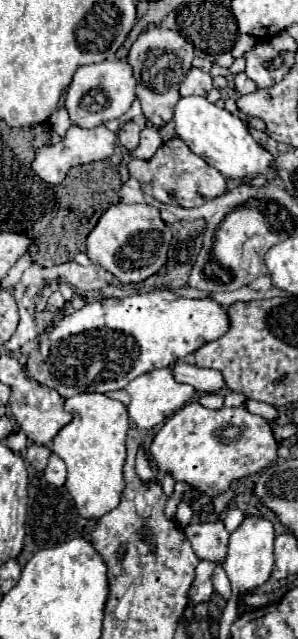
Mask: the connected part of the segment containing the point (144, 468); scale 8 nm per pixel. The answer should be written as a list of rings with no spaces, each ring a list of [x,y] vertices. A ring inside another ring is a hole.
[[[144,445],[138,447],[138,455],[136,455],[136,473],[142,477],[142,481],[150,481],[154,477],[154,471],[150,467],[150,459],[148,459],[148,451],[144,449]]]

